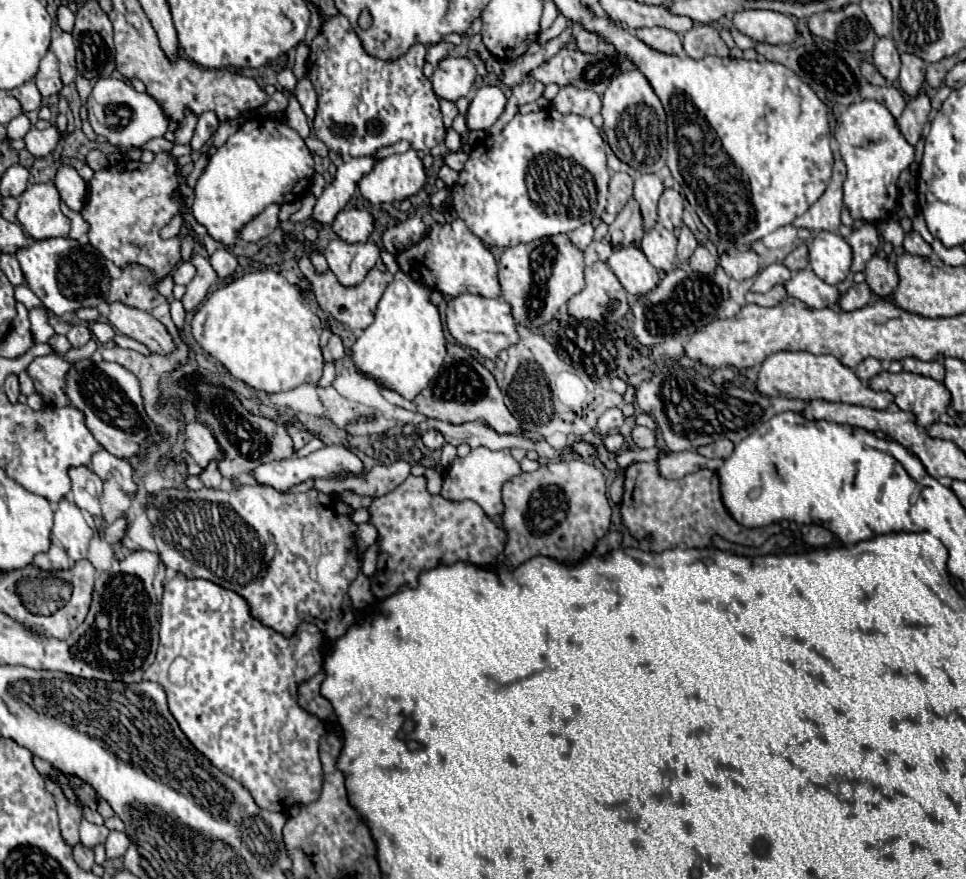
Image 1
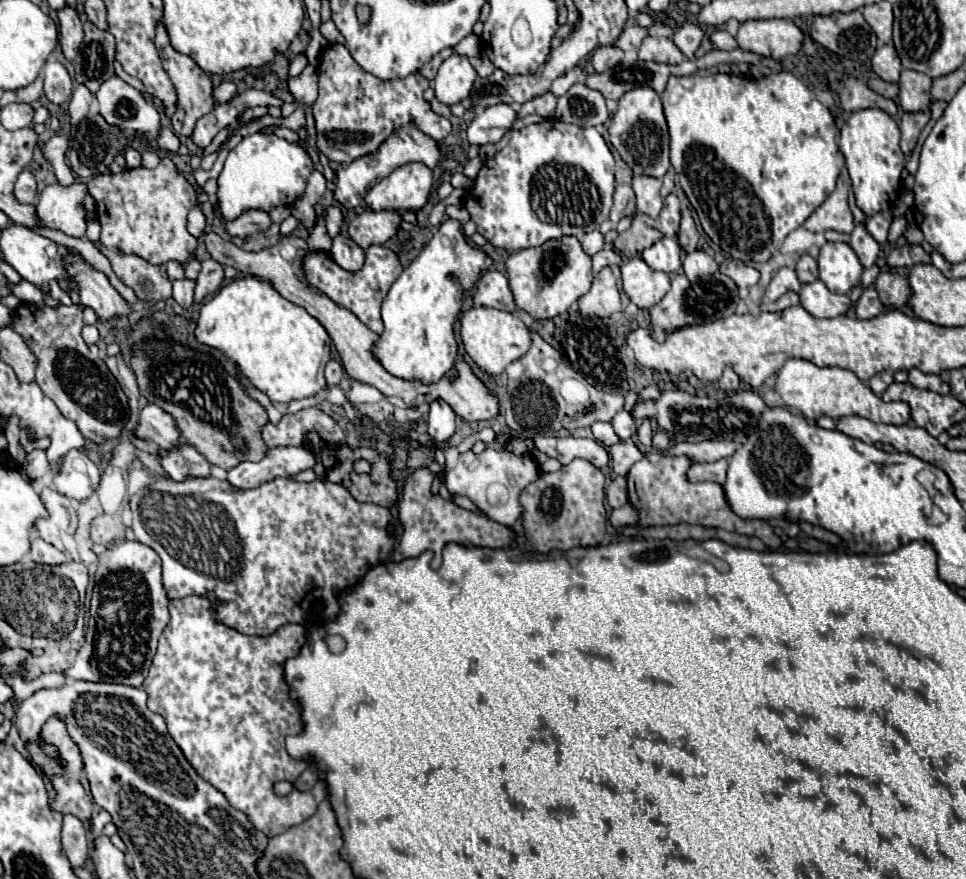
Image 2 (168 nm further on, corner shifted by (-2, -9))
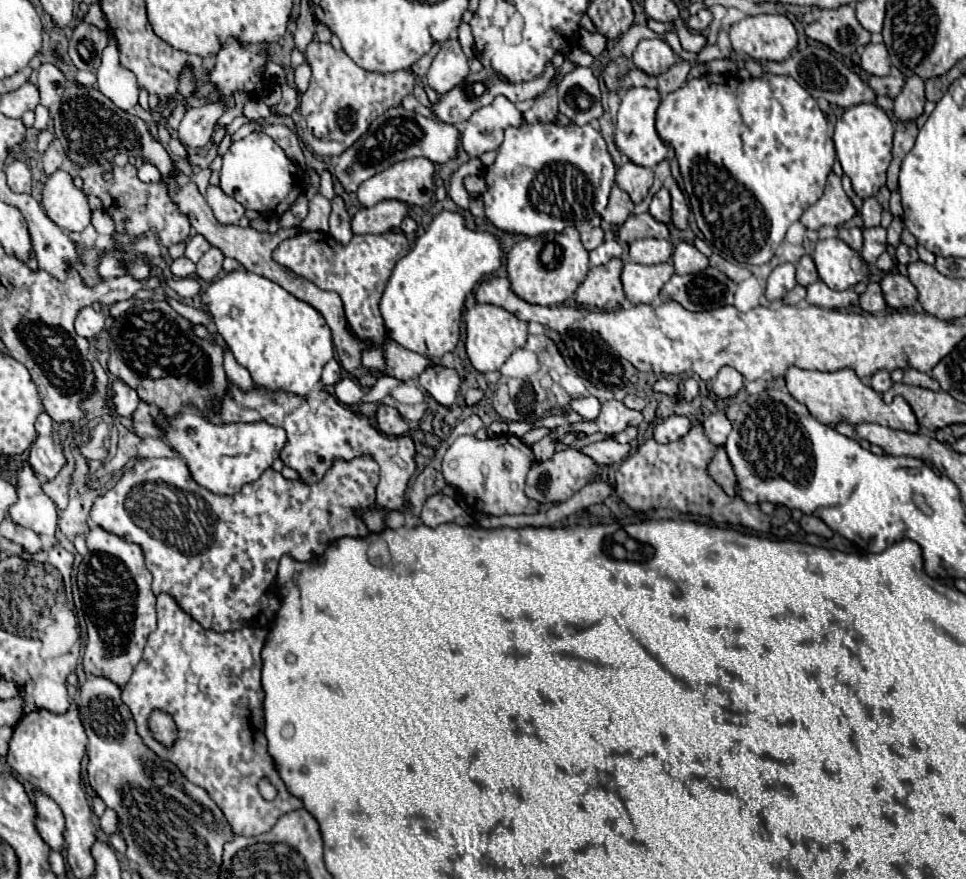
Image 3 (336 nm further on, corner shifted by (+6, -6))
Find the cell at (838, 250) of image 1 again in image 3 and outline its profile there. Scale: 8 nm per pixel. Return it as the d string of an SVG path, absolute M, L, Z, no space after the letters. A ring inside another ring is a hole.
M840 238L818 240L812 254L820 280L834 290L848 290L862 280L862 274L856 274L850 268L850 260L854 256L856 252Z

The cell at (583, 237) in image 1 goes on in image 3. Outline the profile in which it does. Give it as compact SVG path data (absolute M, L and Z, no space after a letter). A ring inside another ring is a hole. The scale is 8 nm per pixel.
M594 228L592 232L584 232L580 238L582 238L582 244L586 250L594 250L604 242L604 232L602 232L602 228Z

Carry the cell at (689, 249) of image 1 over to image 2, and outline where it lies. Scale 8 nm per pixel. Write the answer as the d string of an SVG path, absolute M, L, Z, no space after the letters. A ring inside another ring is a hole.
M688 209L682 211L682 223L680 223L680 231L678 231L678 241L680 241L680 247L686 253L694 251L696 245L698 245L698 231L696 231L694 219L692 219Z

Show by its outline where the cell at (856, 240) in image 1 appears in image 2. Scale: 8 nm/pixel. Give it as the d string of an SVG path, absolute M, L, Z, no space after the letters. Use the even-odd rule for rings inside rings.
M864 223L854 227L852 239L850 239L850 247L854 249L854 253L858 255L858 259L860 259L860 263L864 267L870 267L870 265L876 263L881 249L881 246L876 243L876 239L866 231Z

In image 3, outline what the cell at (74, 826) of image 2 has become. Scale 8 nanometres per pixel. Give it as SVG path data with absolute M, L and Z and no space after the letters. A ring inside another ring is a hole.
M34 790L36 796L36 828L40 832L40 836L44 838L44 842L54 850L54 852L62 852L64 848L64 830L66 830L66 820L62 816L60 806Z

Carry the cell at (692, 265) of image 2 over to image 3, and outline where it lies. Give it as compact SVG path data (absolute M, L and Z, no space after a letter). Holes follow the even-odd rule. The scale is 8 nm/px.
M680 242L676 248L674 248L674 254L672 254L672 262L674 262L674 270L676 274L700 274L708 266L708 258L698 252L698 248L694 244L688 244L688 242Z

